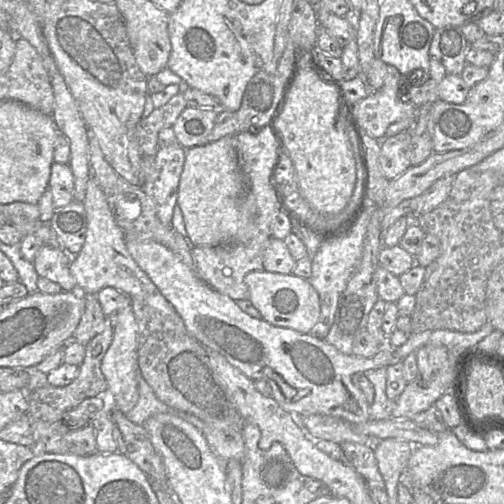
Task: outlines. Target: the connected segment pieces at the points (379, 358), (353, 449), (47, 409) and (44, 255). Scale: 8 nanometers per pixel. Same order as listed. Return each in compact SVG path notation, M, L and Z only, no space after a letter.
M125 238L125 245L126 245L126 248L129 254L131 255L135 263L138 265L138 267L146 274L146 276L154 284L156 289L165 298L165 300L174 308L175 312L178 314L178 316L183 321L183 324L187 332L189 333L189 335L191 335L201 344L205 345L206 347L210 348L211 350L223 356L230 365L237 368L246 377L252 379L253 381L258 380L258 379L263 379L267 381L272 389L271 397L276 400L276 402L279 404L279 406L283 410L293 414L297 418L303 417L306 415L311 415L311 414L321 414L321 415L337 417L337 418L346 420L352 424L365 423L371 420L370 410L369 410L370 405L366 401L363 393L351 381L351 376L354 373L364 373L371 369L388 367L390 365L401 362L402 360L400 360L399 356L396 355L395 348L397 347L390 347L386 343L386 346L383 346L379 353L369 358L362 358L362 357L355 356L355 355L344 354L342 352L339 352L332 345L328 344L325 340L316 338L310 335L309 333L302 333L302 332L298 332L292 329L274 326L266 322L262 318L257 319L257 318L253 318L249 316L248 314L243 312L238 307L238 305L233 299L231 299L230 297L224 294L219 293L218 291L213 289L211 286L209 286L206 282L204 282L200 278L200 276L197 274L195 268L193 268L192 265L187 264L176 252L172 251L171 249L169 249L168 247L164 246L163 244L159 242L156 242L154 240L133 240L129 238Z
M345 442L341 447L344 462L353 467L362 476L369 488L385 488L384 479L379 471L373 446Z
M106 317L101 331L86 345L85 357L79 365L78 376L68 385L62 387L44 386L37 388L27 398L28 410L25 414L33 431L32 448L35 455L62 454L69 452L65 434L68 429L63 423L64 415L78 406L84 399L95 397L107 390L107 382L101 371L102 359L113 340L113 318Z
M44 246L34 257L33 265L40 277L58 284L63 292L77 291L77 283L69 265L75 255L69 255L61 246Z

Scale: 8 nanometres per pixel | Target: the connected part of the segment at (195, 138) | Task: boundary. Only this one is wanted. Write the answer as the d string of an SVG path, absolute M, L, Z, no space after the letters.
M185 108L172 125L177 143L185 149L207 144L218 113L202 108Z

